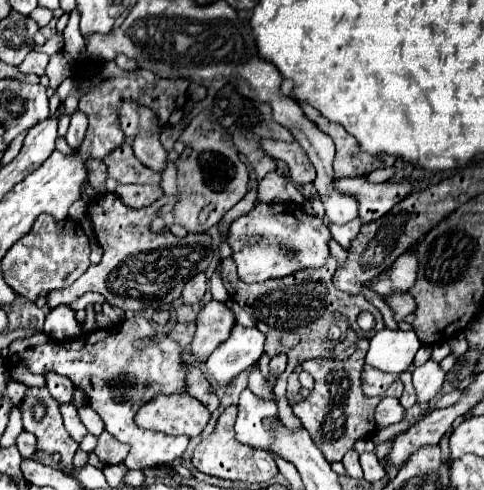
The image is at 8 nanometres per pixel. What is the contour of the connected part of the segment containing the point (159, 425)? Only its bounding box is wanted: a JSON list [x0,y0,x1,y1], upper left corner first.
[135,393,209,437]

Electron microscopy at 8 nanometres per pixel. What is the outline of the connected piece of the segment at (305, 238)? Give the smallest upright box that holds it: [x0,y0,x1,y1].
[227,203,329,283]

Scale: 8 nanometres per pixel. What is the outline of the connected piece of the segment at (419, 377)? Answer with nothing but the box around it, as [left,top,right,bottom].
[413,361,445,403]

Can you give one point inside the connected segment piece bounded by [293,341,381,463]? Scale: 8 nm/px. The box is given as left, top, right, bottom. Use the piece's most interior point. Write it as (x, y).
(336, 413)

